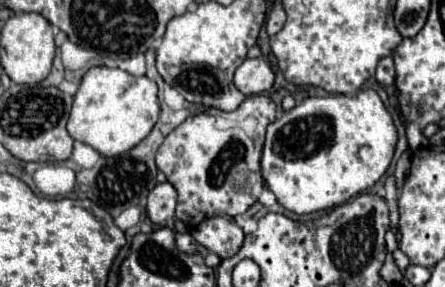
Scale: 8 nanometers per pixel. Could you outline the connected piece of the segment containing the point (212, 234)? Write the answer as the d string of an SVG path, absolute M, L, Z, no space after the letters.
M206 218L194 232L194 240L206 250L218 254L222 260L236 254L244 242L244 232L238 228L234 218Z

